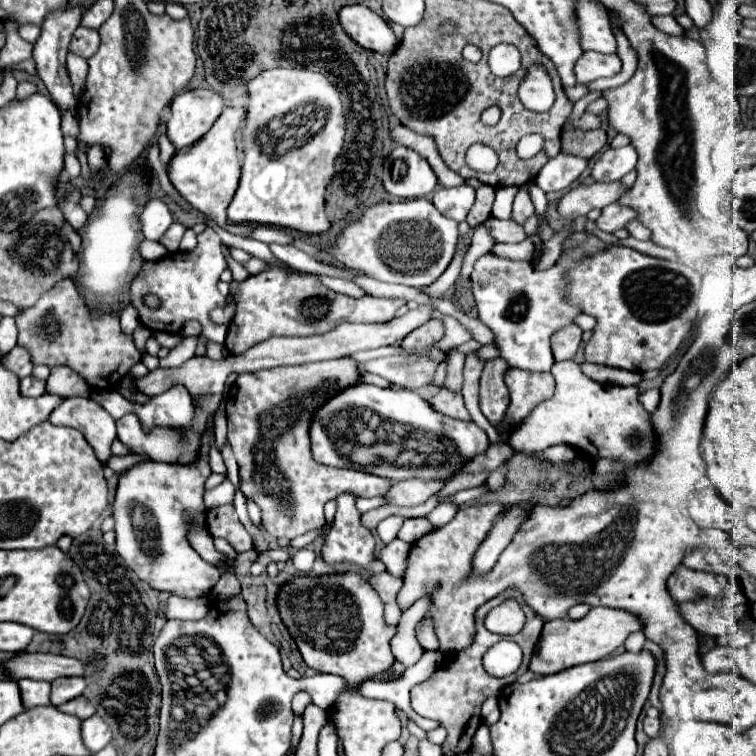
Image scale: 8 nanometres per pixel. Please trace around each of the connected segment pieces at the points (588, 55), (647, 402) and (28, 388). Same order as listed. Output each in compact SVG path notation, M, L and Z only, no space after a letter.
M585 51L575 65L575 75L579 83L589 83L601 77L613 77L619 71L621 59L617 55L603 55L595 51Z
M649 389L649 391L641 393L639 401L645 405L645 409L647 409L649 413L653 413L653 411L657 409L657 405L659 405L659 389Z
M25 377L21 381L21 393L27 395L27 397L39 397L45 393L45 381L43 379L37 379L37 377Z

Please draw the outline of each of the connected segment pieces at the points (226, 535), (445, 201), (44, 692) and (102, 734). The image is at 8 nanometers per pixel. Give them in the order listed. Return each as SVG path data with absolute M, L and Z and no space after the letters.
M221 505L207 511L207 527L211 537L223 537L239 553L251 549L251 535L239 521L233 505Z
M459 185L451 189L439 189L431 195L431 203L445 215L455 221L465 221L467 213L475 203L475 189L469 185Z
M21 679L17 681L21 687L21 699L23 705L37 707L37 705L49 705L49 683L47 681L37 681L37 679Z
M97 713L91 715L91 719L83 721L83 741L91 753L97 753L105 745L109 745L111 729L107 727L107 723Z

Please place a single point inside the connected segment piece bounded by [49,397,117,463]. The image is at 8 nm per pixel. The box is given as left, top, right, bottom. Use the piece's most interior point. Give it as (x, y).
(82, 413)

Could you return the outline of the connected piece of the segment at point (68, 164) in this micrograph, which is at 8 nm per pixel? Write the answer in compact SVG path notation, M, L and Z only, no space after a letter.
M73 153L65 155L65 179L77 179L81 173L81 163Z

